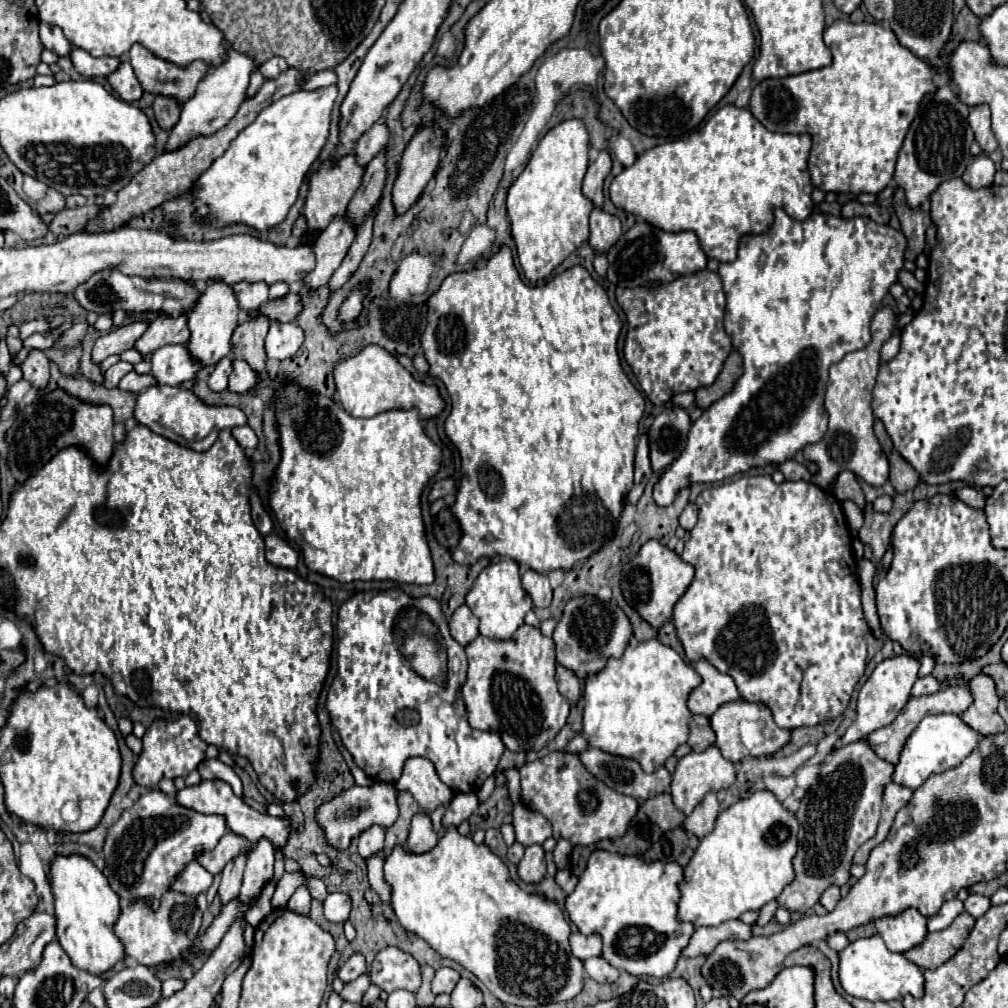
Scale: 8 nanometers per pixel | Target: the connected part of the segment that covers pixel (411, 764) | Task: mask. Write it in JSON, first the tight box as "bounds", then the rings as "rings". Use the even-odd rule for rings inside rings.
{"bounds":[394,757,452,813],"rings":[[[410,757],[410,761],[406,761],[394,787],[398,791],[412,793],[412,797],[426,813],[432,813],[438,805],[450,803],[452,799],[452,791],[438,779],[434,765],[422,757]]]}

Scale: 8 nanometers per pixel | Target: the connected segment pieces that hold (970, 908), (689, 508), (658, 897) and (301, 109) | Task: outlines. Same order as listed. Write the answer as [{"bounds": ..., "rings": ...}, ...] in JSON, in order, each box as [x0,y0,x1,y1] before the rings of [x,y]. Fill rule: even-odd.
[{"bounds":[964,893,990,917],"rings":[[[970,893],[968,899],[964,901],[964,909],[972,915],[972,917],[980,917],[990,909],[990,899],[984,895],[974,895]]]},{"bounds":[680,503,698,531],"rings":[[[688,503],[688,505],[686,505],[686,509],[684,509],[684,511],[682,511],[682,515],[680,515],[680,527],[684,527],[686,531],[690,531],[690,529],[696,525],[696,515],[698,515],[696,505]]]},{"bounds":[564,849,694,977],"rings":[[[596,849],[574,893],[564,899],[564,909],[580,933],[602,937],[602,959],[610,965],[634,977],[666,977],[676,967],[678,955],[694,931],[692,923],[676,921],[680,901],[678,881],[682,877],[678,863],[646,863],[634,855]]]},{"bounds":[196,87,338,233],"rings":[[[320,87],[314,91],[296,91],[272,101],[262,109],[252,125],[248,125],[224,151],[214,165],[198,179],[196,209],[202,221],[218,227],[246,223],[260,233],[284,221],[294,205],[304,177],[318,159],[328,141],[332,107],[338,87]]]}]

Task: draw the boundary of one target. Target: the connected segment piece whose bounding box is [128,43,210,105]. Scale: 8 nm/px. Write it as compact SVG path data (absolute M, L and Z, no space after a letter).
M138 43L128 51L128 59L146 93L174 97L180 105L194 97L198 81L210 73L210 65L204 61L192 61L186 67L170 65Z

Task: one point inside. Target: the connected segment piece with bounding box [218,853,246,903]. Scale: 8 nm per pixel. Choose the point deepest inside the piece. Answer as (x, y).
(232, 875)

